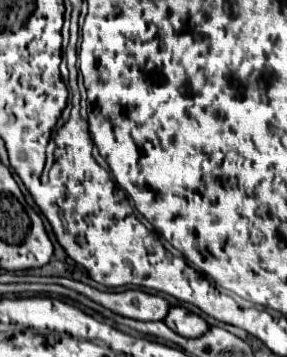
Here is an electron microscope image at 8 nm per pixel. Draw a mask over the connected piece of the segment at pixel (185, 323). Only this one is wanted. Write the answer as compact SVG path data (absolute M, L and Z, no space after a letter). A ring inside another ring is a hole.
M170 307L170 313L164 319L164 323L174 333L180 333L182 337L200 337L202 333L206 333L210 329L202 317L190 313L184 307Z

